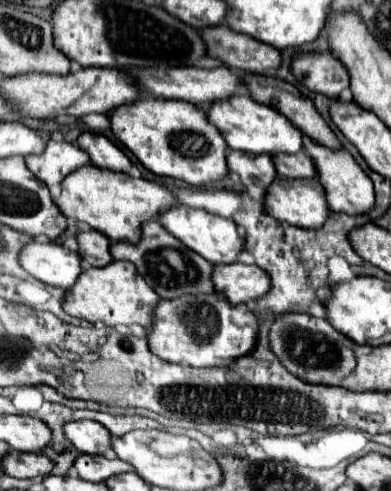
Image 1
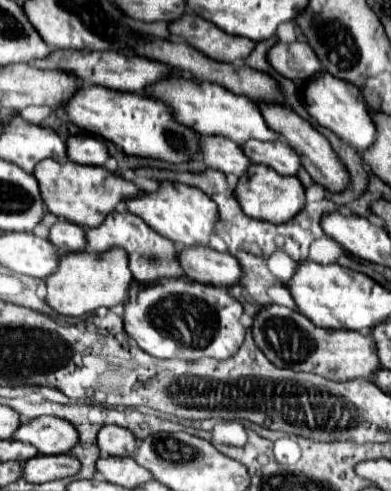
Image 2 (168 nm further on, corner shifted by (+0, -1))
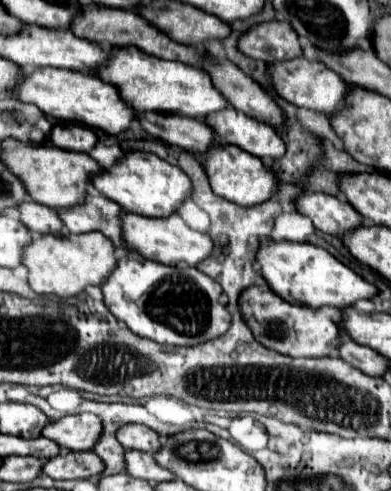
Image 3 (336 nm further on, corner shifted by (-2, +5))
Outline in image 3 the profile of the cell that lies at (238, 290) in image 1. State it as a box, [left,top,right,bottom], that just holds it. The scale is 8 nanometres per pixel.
[126,214,214,266]

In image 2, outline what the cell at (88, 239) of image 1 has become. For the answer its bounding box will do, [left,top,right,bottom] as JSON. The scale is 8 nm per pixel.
[48,222,84,252]

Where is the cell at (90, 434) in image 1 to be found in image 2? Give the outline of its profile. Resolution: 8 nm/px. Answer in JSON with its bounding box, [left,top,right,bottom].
[98,426,136,456]

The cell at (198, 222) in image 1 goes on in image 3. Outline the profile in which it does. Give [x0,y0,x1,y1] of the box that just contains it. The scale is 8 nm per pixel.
[94,152,194,218]

